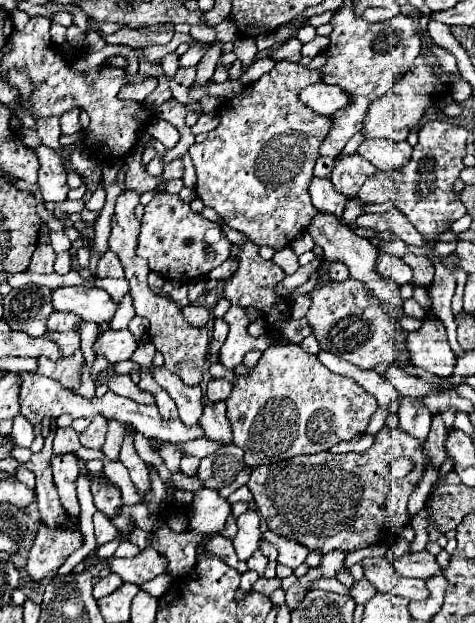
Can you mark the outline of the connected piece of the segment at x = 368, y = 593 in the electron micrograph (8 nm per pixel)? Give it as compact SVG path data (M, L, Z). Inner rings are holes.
M365 578L359 580L359 582L355 582L355 584L349 588L349 596L355 600L355 604L363 604L365 600L373 598L375 592L377 592L377 590L373 590L373 586L369 586L369 582L365 582Z

